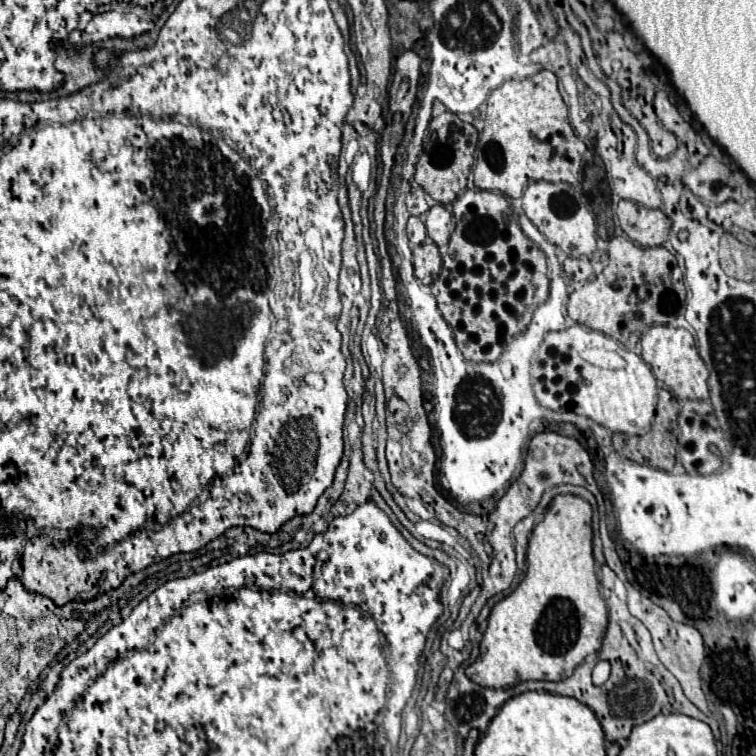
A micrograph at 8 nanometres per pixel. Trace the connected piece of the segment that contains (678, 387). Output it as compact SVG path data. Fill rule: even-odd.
M651 326L643 338L643 360L653 368L657 380L665 384L667 390L671 390L681 400L707 400L709 388L707 378L709 372L705 368L705 362L701 360L697 352L695 338L685 328L673 328L673 326Z

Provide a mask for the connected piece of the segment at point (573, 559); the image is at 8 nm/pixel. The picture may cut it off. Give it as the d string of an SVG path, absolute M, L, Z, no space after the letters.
M557 496L545 520L535 526L527 548L527 574L523 582L491 608L489 626L481 640L481 654L465 674L479 686L485 688L509 688L519 680L565 680L585 660L585 656L599 652L605 628L607 628L607 606L599 594L599 580L595 574L593 558L593 528L591 528L591 504L579 496Z

